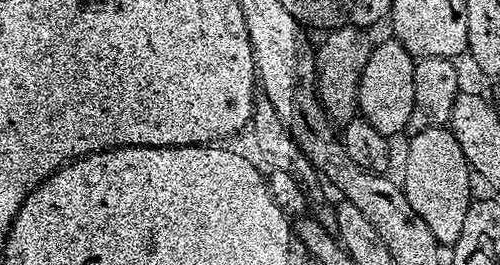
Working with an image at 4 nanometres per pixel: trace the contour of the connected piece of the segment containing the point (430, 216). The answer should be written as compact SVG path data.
M428 128L409 144L408 163L404 166L405 187L420 186L408 194L413 208L426 220L430 232L440 243L459 243L463 239L464 231L468 229L472 190L467 182L474 178L474 171L464 158L458 140L448 128Z

